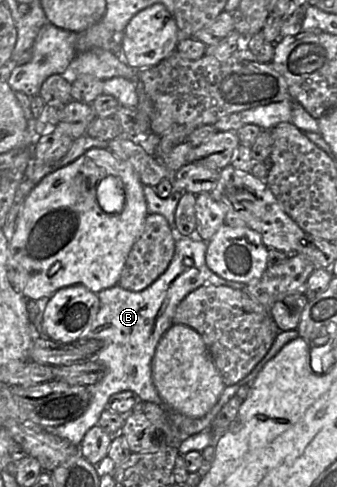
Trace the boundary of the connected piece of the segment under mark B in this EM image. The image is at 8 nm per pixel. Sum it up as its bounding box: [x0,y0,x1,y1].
[44,228,241,448]

